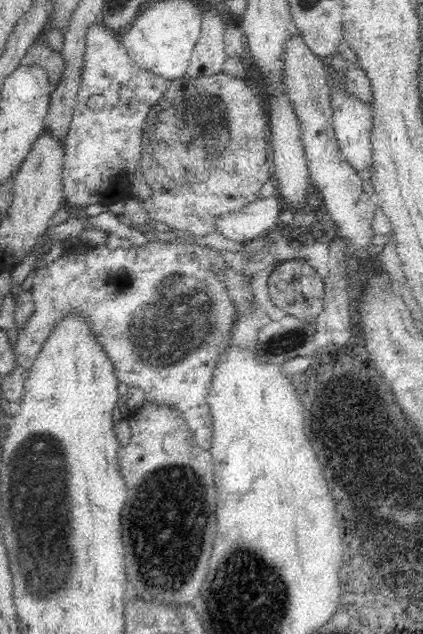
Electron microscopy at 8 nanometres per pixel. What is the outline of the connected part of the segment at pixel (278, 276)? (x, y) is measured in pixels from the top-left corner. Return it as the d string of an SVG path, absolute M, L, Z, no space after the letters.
M298 259L278 265L270 275L268 286L272 304L284 310L287 315L306 324L315 324L316 318L323 310L325 282L318 278L316 270L308 264L307 259Z

